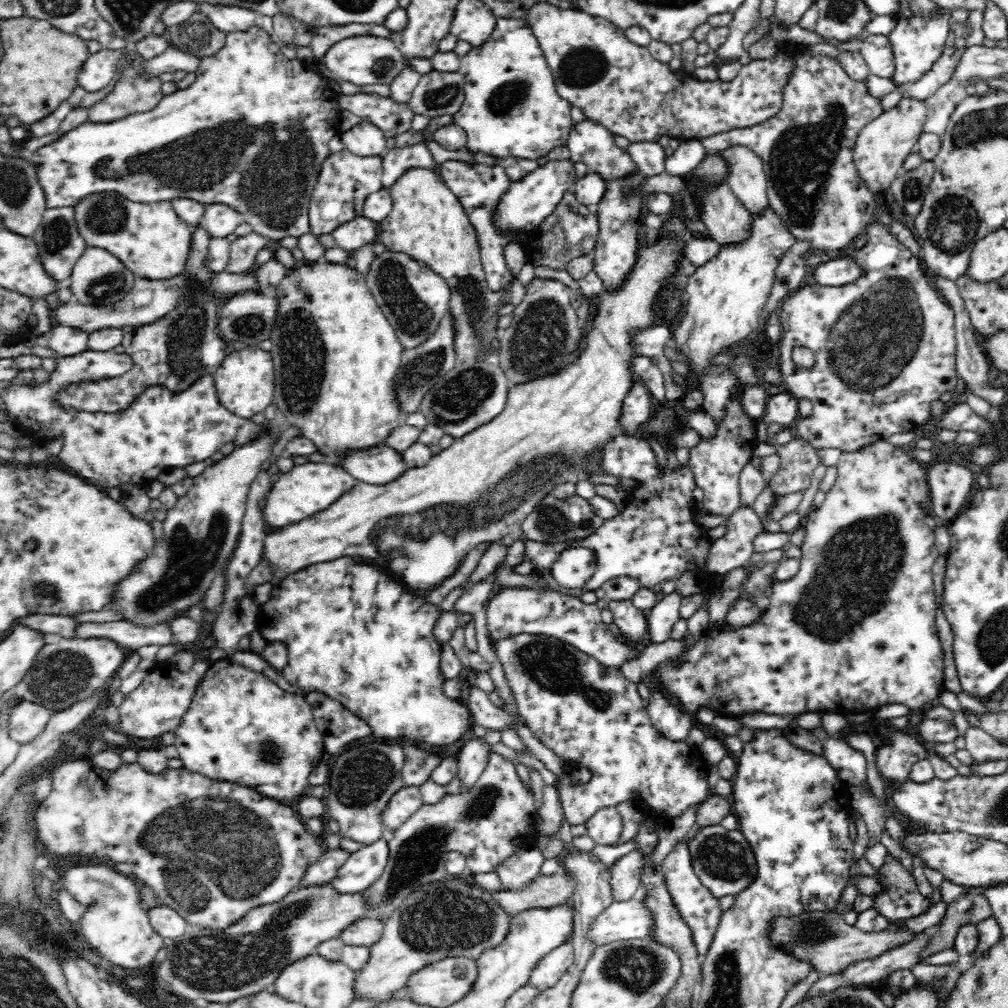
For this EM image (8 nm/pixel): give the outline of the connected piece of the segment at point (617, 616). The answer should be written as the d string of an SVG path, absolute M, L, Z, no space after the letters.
M631 599L608 601L608 610L612 612L614 623L620 629L622 636L636 645L646 643L647 617L640 611Z

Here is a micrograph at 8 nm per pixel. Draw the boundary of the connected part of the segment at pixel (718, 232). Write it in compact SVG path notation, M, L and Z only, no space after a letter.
M728 183L719 184L714 191L704 195L706 198L704 198L703 204L703 223L710 232L710 238L722 247L739 246L740 243L746 243L748 239L751 239L754 219L730 190Z

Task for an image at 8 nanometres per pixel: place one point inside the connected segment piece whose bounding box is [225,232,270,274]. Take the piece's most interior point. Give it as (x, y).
(242, 252)

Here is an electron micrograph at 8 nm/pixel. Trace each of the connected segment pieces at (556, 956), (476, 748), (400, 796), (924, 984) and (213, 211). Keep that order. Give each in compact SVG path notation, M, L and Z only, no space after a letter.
M569 941L553 948L532 970L529 980L538 990L552 988L562 975L569 972L575 961L575 950Z
M474 738L466 741L457 753L458 774L457 778L462 782L460 792L469 793L477 783L480 775L487 767L491 746L486 743L484 738Z
M417 786L402 787L388 801L383 812L383 825L388 830L396 830L423 805L421 792Z
M919 961L911 968L911 971L916 977L915 986L928 989L930 994L934 993L940 1006L948 1000L956 986L957 980L961 977L956 972L956 966L952 966L952 963L932 965Z
M226 204L205 205L205 210L202 227L211 236L224 238L233 234L239 225L246 222L240 212Z

